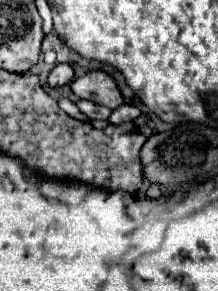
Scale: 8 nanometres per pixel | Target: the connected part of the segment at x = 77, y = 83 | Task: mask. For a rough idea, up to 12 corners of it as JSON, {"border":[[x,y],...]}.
{"border":[[90,71],[72,81],[80,99],[116,109],[124,99],[114,79]]}

